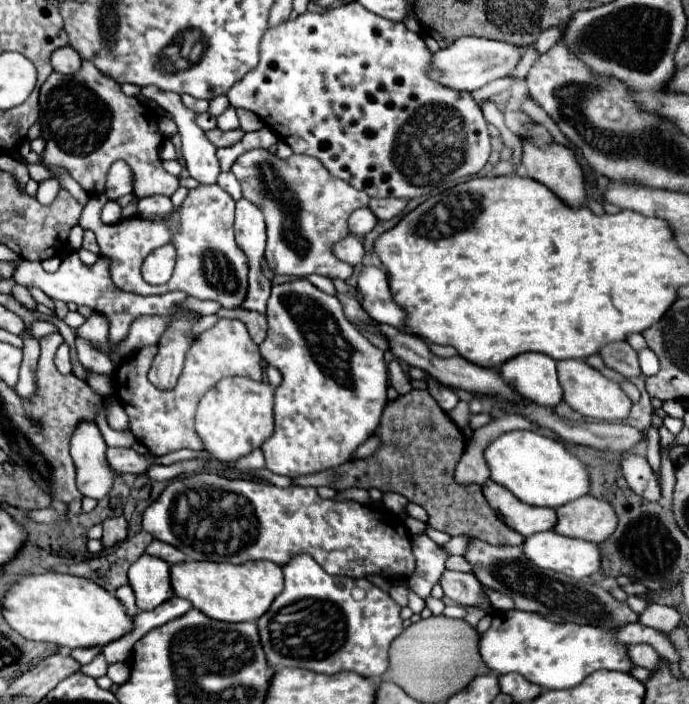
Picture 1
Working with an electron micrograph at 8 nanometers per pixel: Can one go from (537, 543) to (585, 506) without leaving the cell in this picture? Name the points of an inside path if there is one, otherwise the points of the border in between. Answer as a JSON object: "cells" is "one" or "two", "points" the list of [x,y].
{"cells":"two","points":[[553,529],[557,534],[562,534],[563,536],[568,536],[569,538],[578,538],[581,540],[586,540],[587,542],[592,542],[598,545]]}

